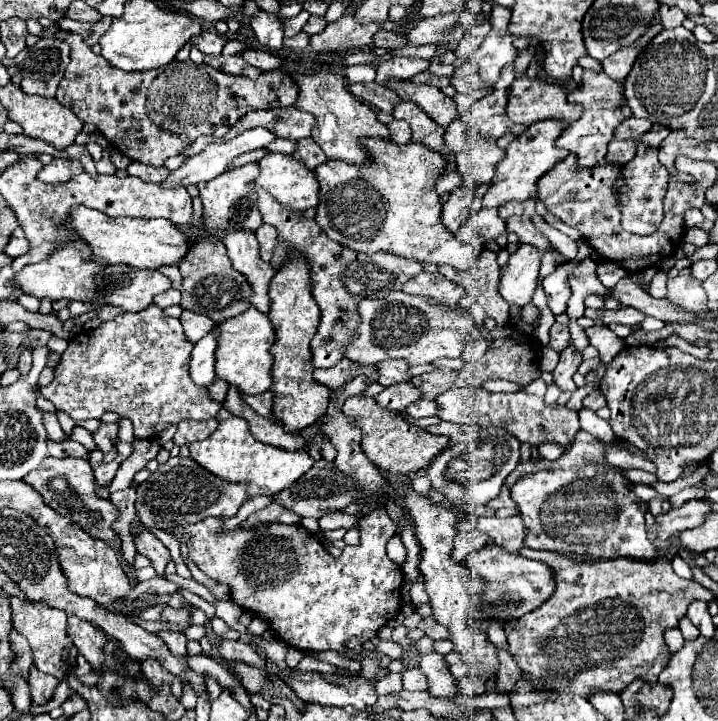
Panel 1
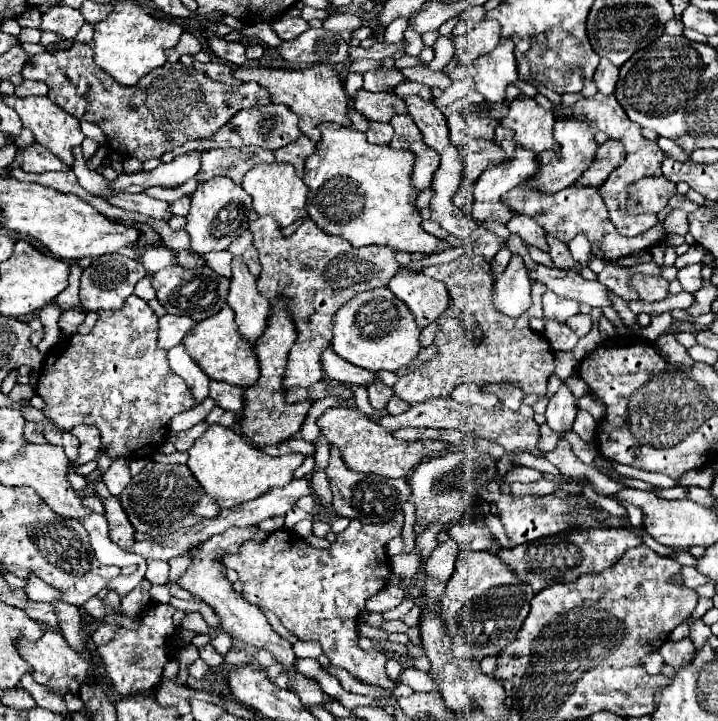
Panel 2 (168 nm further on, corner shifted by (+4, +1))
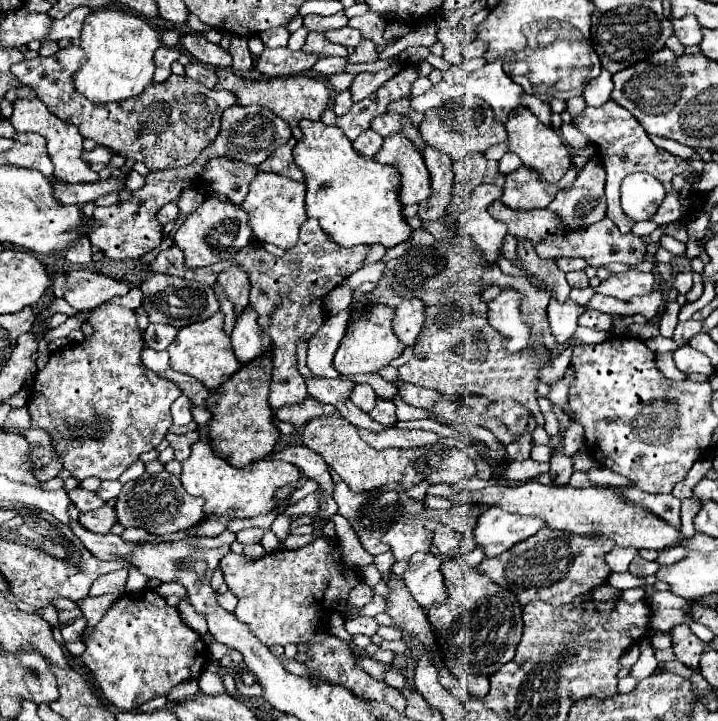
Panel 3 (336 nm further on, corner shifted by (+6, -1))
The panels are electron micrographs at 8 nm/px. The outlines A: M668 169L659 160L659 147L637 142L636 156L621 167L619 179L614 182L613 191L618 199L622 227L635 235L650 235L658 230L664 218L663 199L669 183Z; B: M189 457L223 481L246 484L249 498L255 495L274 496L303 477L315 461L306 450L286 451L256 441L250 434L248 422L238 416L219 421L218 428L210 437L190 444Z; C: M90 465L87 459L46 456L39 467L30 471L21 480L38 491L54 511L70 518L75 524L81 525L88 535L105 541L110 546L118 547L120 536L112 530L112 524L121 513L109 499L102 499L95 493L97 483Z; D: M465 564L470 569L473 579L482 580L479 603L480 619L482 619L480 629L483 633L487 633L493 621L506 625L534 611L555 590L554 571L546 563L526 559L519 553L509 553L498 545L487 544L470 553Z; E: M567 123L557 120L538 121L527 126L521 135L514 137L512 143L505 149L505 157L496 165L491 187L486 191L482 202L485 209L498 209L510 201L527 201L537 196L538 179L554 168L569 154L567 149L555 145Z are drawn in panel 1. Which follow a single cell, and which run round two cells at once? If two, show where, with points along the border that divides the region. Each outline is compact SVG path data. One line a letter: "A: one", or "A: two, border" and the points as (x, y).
A: one
B: one
C: one
D: one
E: one

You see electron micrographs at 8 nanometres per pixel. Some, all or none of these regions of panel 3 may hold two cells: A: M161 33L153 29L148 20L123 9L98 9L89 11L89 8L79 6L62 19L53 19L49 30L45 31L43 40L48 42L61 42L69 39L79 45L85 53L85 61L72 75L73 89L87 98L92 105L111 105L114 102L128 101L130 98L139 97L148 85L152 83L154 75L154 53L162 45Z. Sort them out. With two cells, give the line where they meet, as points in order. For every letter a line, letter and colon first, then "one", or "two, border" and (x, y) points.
A: two, border (90, 11), (80, 24), (77, 42)

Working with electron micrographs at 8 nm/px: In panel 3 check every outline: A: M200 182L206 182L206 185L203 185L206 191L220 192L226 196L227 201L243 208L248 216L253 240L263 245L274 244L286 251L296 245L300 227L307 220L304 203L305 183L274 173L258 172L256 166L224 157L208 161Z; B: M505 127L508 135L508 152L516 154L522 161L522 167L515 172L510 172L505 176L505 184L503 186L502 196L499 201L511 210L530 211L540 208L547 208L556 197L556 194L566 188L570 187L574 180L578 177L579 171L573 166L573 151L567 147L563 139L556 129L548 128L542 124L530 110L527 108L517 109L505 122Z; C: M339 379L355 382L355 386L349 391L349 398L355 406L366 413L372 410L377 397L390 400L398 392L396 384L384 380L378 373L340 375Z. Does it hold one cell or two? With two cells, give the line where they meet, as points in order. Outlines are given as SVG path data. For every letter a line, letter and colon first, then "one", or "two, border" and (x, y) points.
A: two, border (258, 172), (249, 183), (247, 193), (238, 204)
B: two, border (572, 164), (563, 176), (554, 182), (541, 180), (531, 169), (522, 165)
C: two, border (355, 383), (367, 383), (377, 396)

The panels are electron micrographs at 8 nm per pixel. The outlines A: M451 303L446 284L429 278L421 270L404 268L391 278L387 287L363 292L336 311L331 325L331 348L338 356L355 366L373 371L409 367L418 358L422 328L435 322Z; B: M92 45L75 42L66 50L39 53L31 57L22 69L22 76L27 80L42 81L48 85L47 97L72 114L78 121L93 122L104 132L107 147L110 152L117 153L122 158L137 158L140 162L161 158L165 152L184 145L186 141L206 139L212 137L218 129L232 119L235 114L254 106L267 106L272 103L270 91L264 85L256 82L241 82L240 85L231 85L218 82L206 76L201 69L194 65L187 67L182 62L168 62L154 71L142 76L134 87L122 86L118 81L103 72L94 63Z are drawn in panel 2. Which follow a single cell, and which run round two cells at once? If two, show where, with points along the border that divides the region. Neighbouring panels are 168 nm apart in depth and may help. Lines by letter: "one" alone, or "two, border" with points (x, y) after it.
A: two, border (386, 287), (412, 312), (417, 325), (421, 329)
B: one

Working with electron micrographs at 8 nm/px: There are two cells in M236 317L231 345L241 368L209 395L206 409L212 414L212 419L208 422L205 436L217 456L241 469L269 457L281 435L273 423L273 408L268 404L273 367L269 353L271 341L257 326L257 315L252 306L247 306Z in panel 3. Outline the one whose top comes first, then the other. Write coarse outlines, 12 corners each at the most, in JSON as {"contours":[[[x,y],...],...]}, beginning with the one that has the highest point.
{"contours":[[[247,306],[236,317],[231,345],[244,366],[268,355],[271,341]],[[270,353],[212,391],[205,436],[235,468],[281,437],[268,404]]]}

